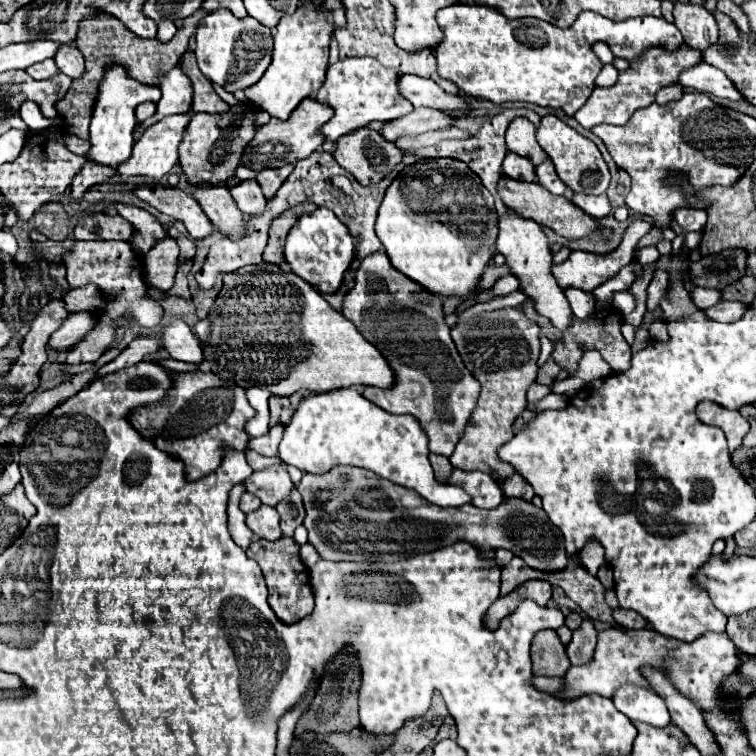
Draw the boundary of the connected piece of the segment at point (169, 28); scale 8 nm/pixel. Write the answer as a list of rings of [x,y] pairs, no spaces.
[[[164,18],[164,20],[158,22],[158,38],[162,38],[162,40],[170,40],[174,34],[176,34],[176,26],[174,26],[172,20]]]

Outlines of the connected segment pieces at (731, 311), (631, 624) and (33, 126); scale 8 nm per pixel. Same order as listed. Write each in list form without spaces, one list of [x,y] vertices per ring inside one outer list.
[[[720,300],[716,306],[708,308],[706,314],[708,318],[716,320],[716,322],[736,322],[744,316],[744,312],[748,310],[746,304],[742,302],[728,302],[728,300]]]
[[[616,608],[612,612],[612,618],[616,620],[616,624],[624,626],[624,628],[644,628],[646,626],[646,620],[638,614],[638,612],[632,612],[632,610],[624,610],[624,608]]]
[[[24,102],[20,106],[20,116],[30,126],[30,130],[44,130],[50,126],[50,122],[40,114],[40,110],[36,108],[34,102]]]

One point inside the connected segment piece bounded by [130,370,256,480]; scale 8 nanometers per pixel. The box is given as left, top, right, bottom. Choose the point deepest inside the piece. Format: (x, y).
(202, 412)

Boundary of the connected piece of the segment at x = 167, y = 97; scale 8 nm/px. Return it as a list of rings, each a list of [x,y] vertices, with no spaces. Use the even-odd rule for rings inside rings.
[[[174,66],[170,72],[158,76],[158,88],[162,90],[158,110],[156,110],[156,114],[142,122],[141,125],[140,123],[136,124],[133,130],[133,137],[136,140],[142,136],[148,127],[161,120],[162,116],[190,110],[192,84],[190,84],[188,76],[184,76],[184,72],[178,66]]]

